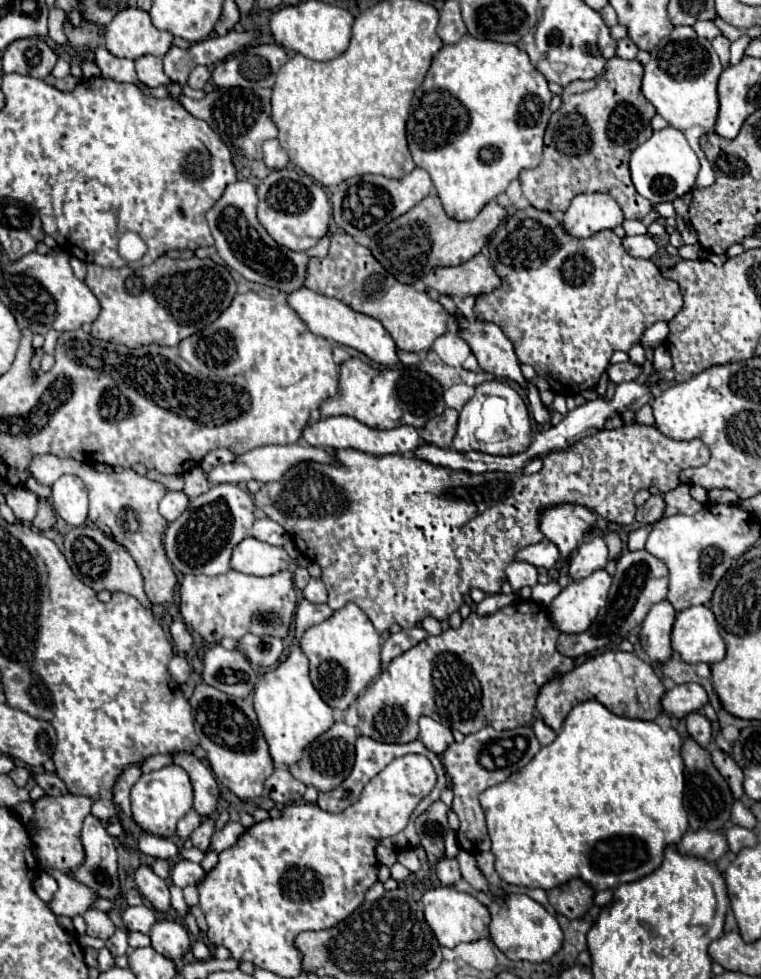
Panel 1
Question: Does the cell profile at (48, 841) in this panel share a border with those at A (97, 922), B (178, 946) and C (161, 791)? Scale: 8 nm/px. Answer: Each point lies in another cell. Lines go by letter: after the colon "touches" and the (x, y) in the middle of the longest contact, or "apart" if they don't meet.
A: apart
B: apart
C: apart

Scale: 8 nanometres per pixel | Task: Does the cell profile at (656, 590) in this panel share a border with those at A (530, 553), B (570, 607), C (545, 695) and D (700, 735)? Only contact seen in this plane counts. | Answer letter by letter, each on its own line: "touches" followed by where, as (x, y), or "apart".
A: apart
B: touches (596, 615)
C: touches (598, 652)
D: apart

